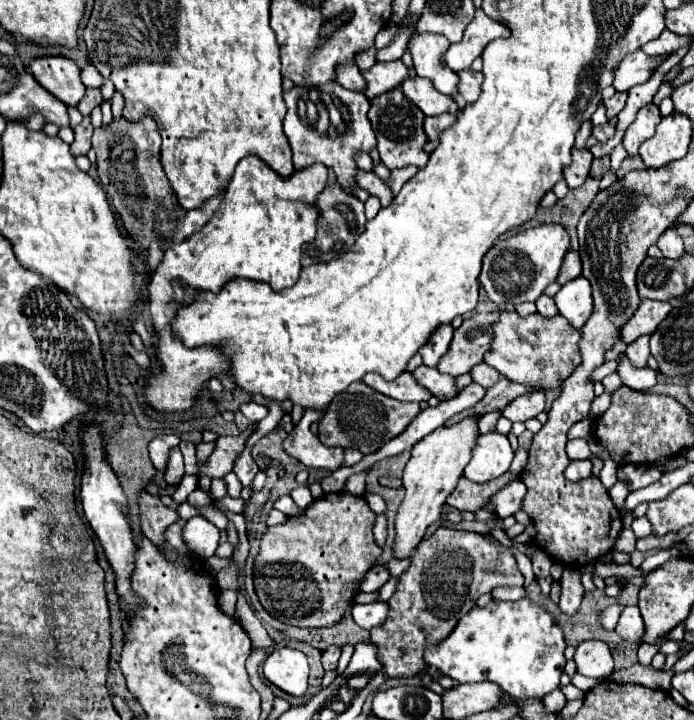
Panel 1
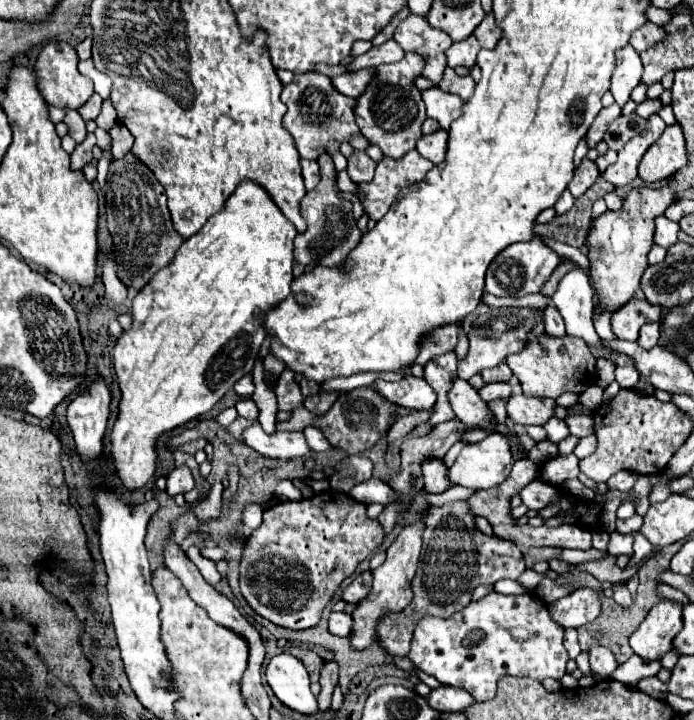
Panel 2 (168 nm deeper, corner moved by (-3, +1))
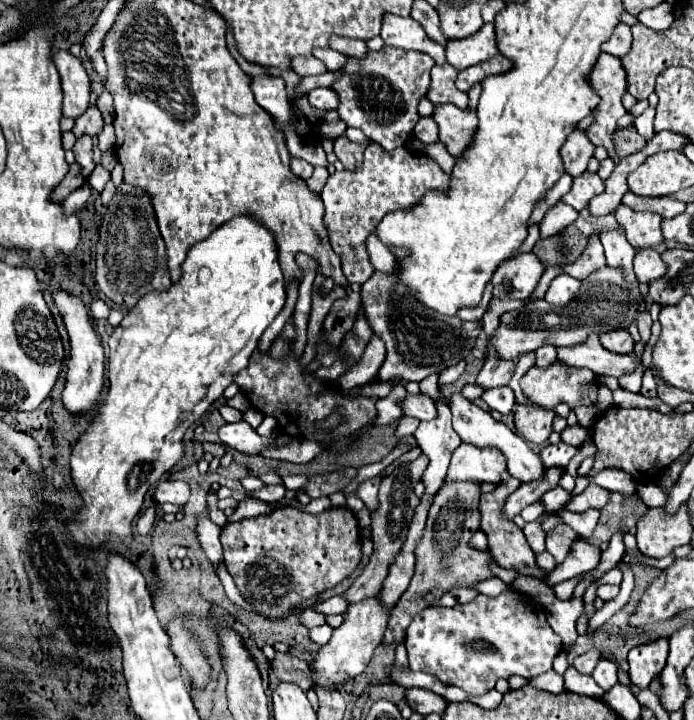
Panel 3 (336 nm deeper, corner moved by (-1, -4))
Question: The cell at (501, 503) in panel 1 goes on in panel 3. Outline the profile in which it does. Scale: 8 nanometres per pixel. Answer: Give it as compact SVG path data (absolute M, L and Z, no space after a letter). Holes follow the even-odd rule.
M554 487L548 493L544 493L542 501L544 501L546 511L558 511L570 501L570 497L572 497L572 491L566 491L562 487Z

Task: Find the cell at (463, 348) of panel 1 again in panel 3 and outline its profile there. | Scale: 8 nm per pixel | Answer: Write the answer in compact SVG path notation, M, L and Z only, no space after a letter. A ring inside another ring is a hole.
M606 265L606 267L600 267L594 273L590 273L586 279L582 279L576 299L572 299L572 303L568 303L564 307L554 307L554 305L546 303L544 299L540 299L540 301L528 303L526 307L522 307L518 311L504 313L502 319L500 319L500 327L496 329L494 337L488 343L496 349L496 355L500 359L516 359L516 357L520 357L526 351L536 351L544 343L552 343L554 347L572 347L576 343L584 343L584 339L588 339L590 333L598 333L600 335L600 333L606 333L608 327L614 327L614 319L622 319L622 321L628 319L626 325L620 325L620 327L630 327L632 323L636 323L642 341L648 341L650 339L652 319L650 319L648 311L642 311L642 313L638 311L640 301L646 301L646 295L640 291L640 285L638 283L628 283L624 279L624 271L620 267L608 267Z

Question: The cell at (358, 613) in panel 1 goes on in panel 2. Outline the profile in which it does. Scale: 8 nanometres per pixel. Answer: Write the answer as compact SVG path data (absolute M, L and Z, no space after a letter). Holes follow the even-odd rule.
M332 612L330 614L330 632L336 636L350 636L350 630L354 628L352 624L352 614L346 612Z

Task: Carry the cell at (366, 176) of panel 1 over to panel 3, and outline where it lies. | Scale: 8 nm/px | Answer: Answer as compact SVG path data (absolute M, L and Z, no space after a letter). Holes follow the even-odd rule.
M342 135L342 137L334 139L334 155L344 163L346 169L354 169L362 163L362 155L364 155L366 145L368 145L368 141L366 143L354 143Z

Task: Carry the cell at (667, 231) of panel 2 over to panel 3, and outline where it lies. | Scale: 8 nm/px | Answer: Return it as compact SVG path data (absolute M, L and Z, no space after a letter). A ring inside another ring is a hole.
M620 205L616 207L614 215L632 247L654 247L664 241L662 231L660 231L662 217L658 213L632 211L630 207Z

